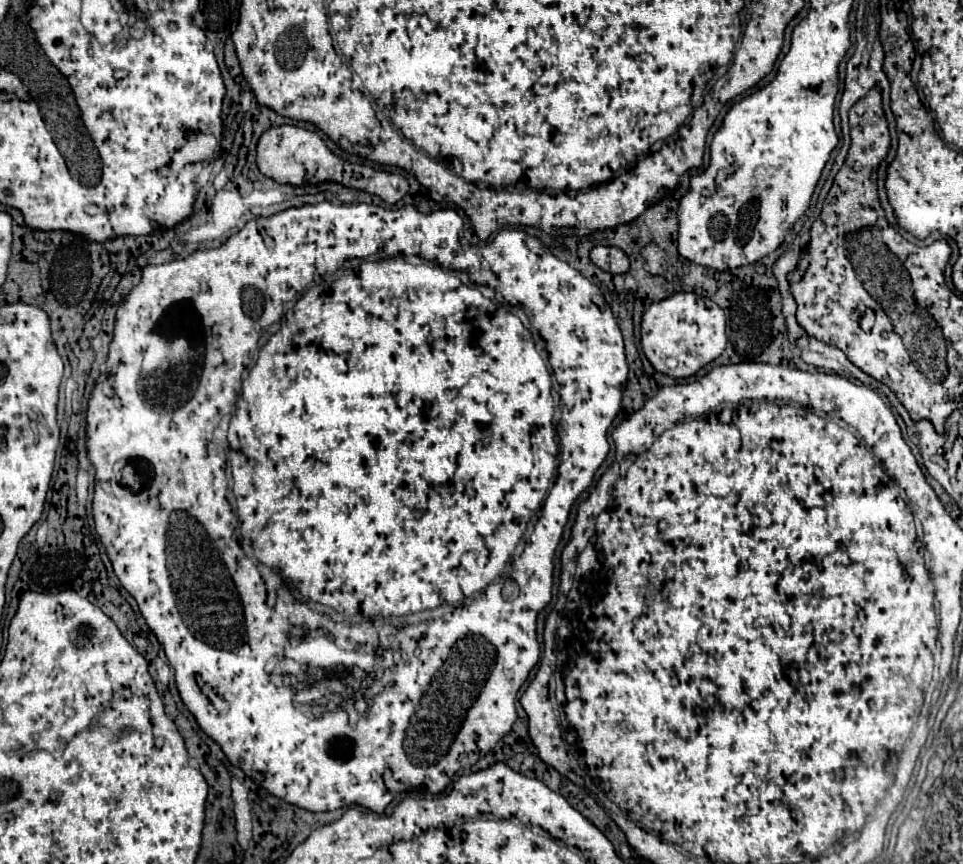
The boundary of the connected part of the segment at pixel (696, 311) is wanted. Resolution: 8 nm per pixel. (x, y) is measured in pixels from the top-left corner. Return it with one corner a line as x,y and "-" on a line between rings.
675,293
659,303
653,303
643,313
641,347
655,371
669,377
691,377
703,365
717,359
727,345
725,313
707,297
697,293

